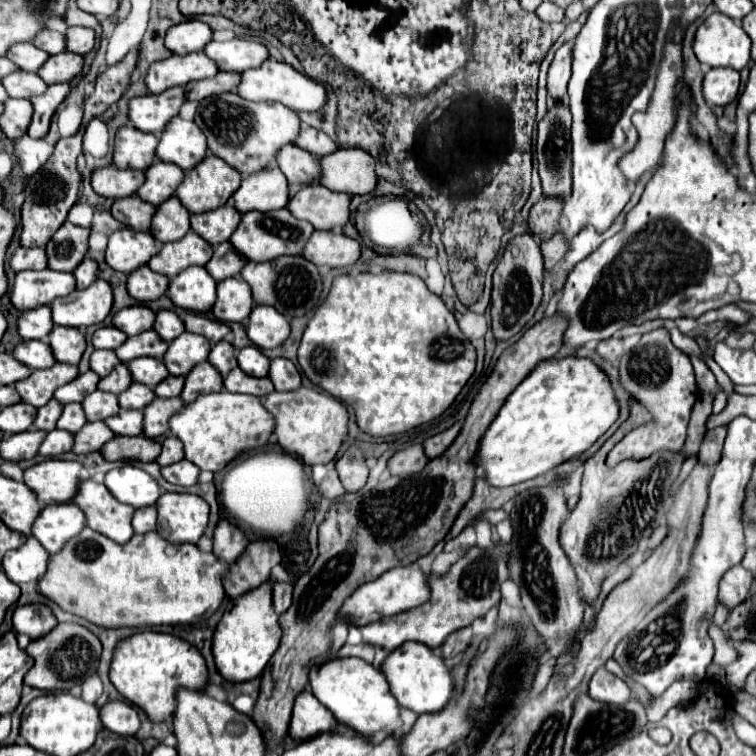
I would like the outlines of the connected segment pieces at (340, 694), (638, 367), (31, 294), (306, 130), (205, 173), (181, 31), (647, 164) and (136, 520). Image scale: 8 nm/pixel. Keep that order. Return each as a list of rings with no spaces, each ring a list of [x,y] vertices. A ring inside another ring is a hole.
[[[335,658],[335,660],[323,662],[321,666],[311,668],[309,684],[311,684],[313,696],[323,706],[327,706],[327,710],[331,710],[337,722],[349,724],[351,728],[371,738],[373,742],[381,742],[383,738],[387,738],[387,734],[397,734],[401,730],[399,704],[391,696],[385,676],[365,660]]]
[[[663,326],[663,328],[657,328],[649,334],[645,334],[641,338],[641,342],[629,350],[623,358],[621,358],[621,366],[619,366],[619,376],[621,376],[621,384],[623,388],[633,394],[647,410],[649,414],[653,416],[653,422],[645,424],[645,426],[639,426],[637,430],[633,430],[631,434],[627,434],[607,456],[607,464],[609,466],[615,466],[619,464],[621,460],[627,460],[627,458],[647,458],[651,456],[653,452],[657,450],[671,450],[671,452],[679,452],[683,448],[683,442],[685,442],[685,436],[687,436],[687,424],[689,424],[689,416],[691,416],[691,410],[693,410],[693,404],[697,402],[699,398],[699,388],[695,384],[695,372],[693,372],[693,366],[691,366],[691,360],[687,354],[683,354],[679,348],[675,348],[671,344],[671,338],[669,338],[669,330]]]
[[[25,270],[15,276],[11,290],[11,302],[17,310],[33,310],[51,304],[55,298],[63,298],[75,290],[75,276],[55,270]]]
[[[303,124],[303,132],[299,132],[297,146],[305,148],[317,156],[327,156],[327,154],[333,154],[337,150],[337,144],[325,132],[315,130],[307,124]]]
[[[209,154],[197,168],[185,172],[183,184],[177,188],[177,198],[191,214],[201,214],[227,204],[239,184],[241,174],[227,166],[225,160]]]
[[[187,20],[169,28],[165,46],[175,54],[199,52],[213,40],[213,30],[201,20]]]
[[[667,42],[665,54],[663,54],[663,60],[661,60],[661,66],[659,66],[657,86],[655,86],[655,92],[651,96],[651,104],[649,104],[647,112],[639,112],[639,114],[633,116],[633,124],[639,130],[639,144],[631,150],[631,154],[623,156],[623,162],[619,164],[621,172],[627,176],[627,180],[637,182],[643,172],[647,172],[647,170],[651,170],[659,164],[659,160],[663,156],[661,152],[663,152],[663,146],[665,146],[665,138],[671,132],[671,128],[675,126],[675,92],[679,90],[681,80],[683,80],[681,44]],[[673,66],[675,66],[675,70],[673,70]]]
[[[147,506],[147,508],[135,510],[133,520],[131,520],[131,526],[133,526],[133,532],[135,532],[135,534],[151,532],[151,530],[155,530],[155,524],[157,524],[155,506]]]

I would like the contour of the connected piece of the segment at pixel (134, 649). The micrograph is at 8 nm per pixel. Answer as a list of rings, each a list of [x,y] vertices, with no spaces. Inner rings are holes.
[[[145,630],[117,644],[109,678],[119,694],[139,706],[151,722],[163,722],[175,714],[175,694],[179,688],[205,690],[209,672],[199,650],[179,636]]]

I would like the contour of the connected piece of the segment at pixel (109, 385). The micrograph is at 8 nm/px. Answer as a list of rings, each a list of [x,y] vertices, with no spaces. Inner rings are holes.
[[[119,364],[109,376],[101,378],[99,382],[99,390],[103,392],[113,392],[113,394],[121,394],[123,390],[127,390],[133,382],[133,376],[129,372],[129,368],[125,364]]]

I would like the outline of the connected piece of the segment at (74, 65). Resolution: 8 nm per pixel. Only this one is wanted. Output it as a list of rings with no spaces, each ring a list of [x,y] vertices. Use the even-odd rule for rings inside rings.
[[[63,52],[49,56],[47,64],[43,64],[43,68],[39,70],[39,76],[47,84],[59,84],[59,82],[71,82],[75,76],[81,74],[81,70],[83,70],[83,56]]]

